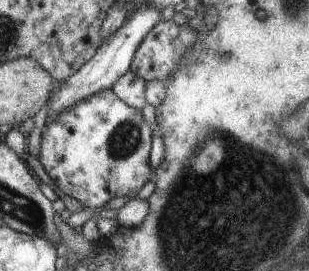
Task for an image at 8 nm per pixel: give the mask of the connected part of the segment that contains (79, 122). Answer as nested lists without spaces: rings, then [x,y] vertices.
[[[112,89],[105,90],[61,112],[54,122],[45,125],[39,161],[67,197],[77,199],[84,207],[102,209],[113,201],[121,201],[125,195],[130,197],[129,193],[138,193],[147,183],[152,168],[149,162],[151,137],[151,129],[143,120],[141,112],[121,101]]]

